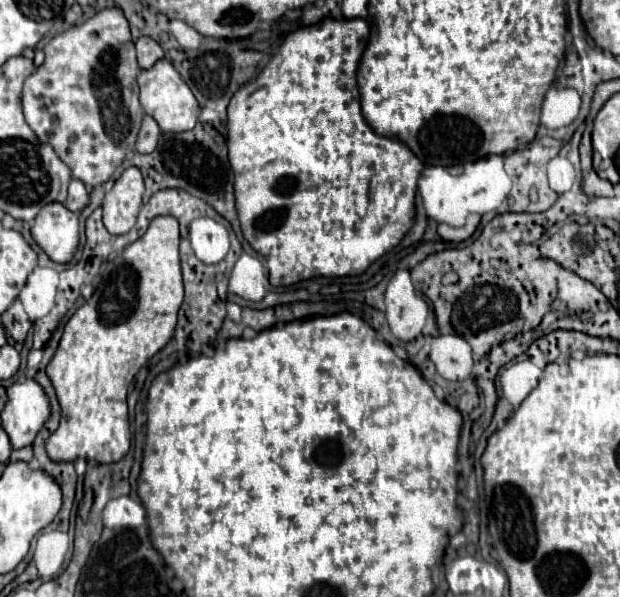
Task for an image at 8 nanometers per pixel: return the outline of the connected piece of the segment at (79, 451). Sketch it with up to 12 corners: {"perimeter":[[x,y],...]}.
{"perimeter":[[179,221],[101,269],[47,365],[51,459],[123,459],[127,389],[173,337]]}

